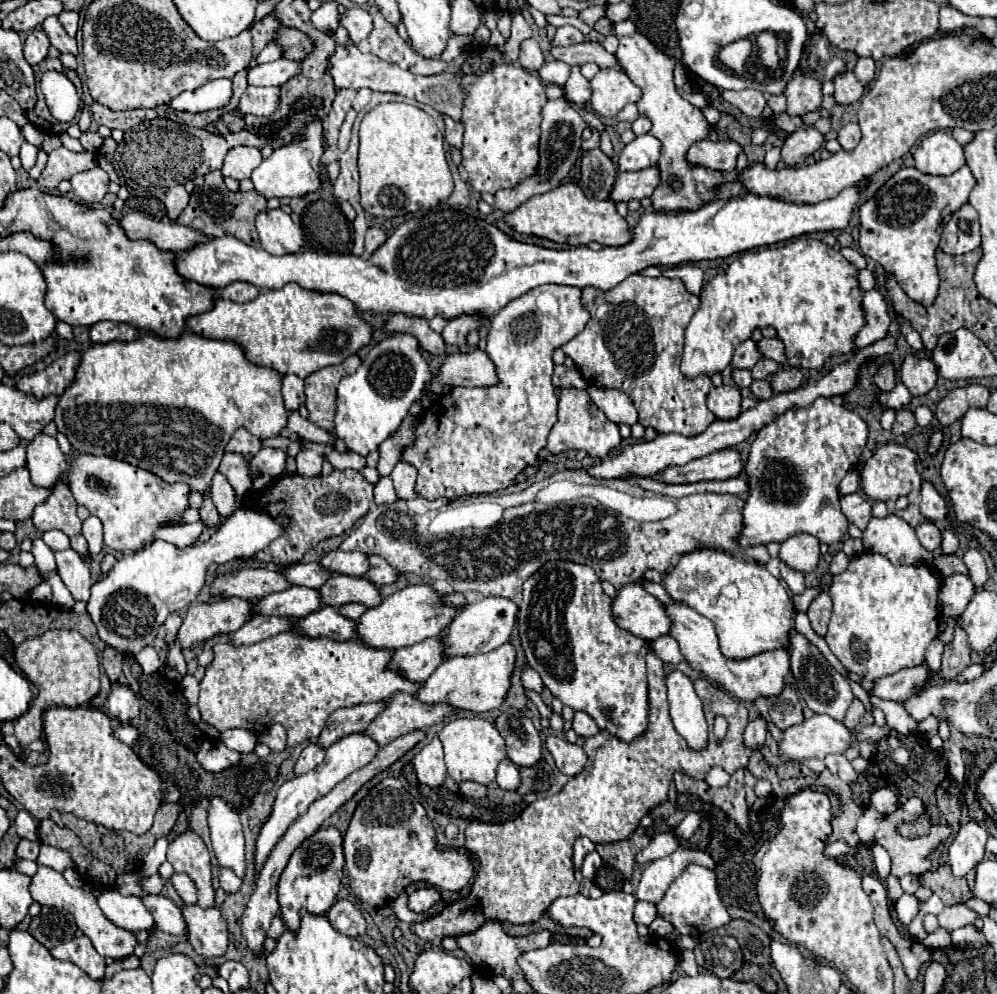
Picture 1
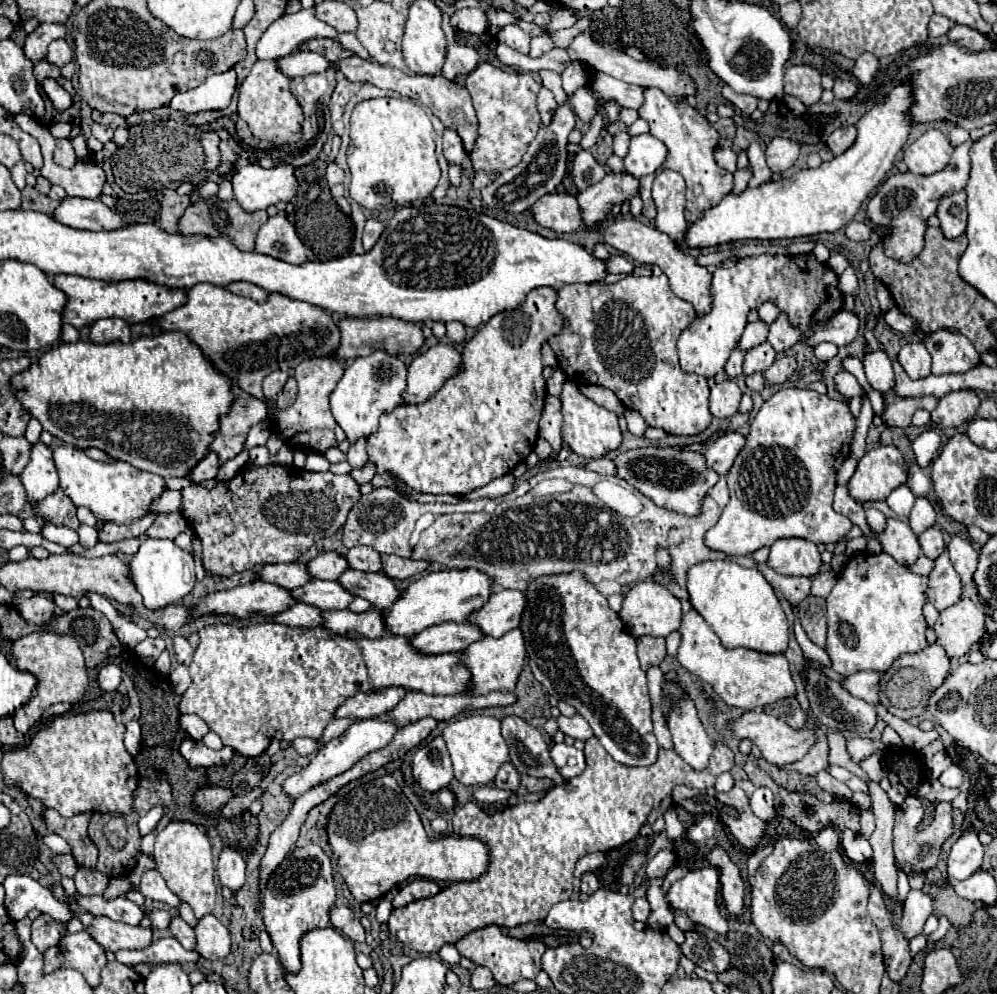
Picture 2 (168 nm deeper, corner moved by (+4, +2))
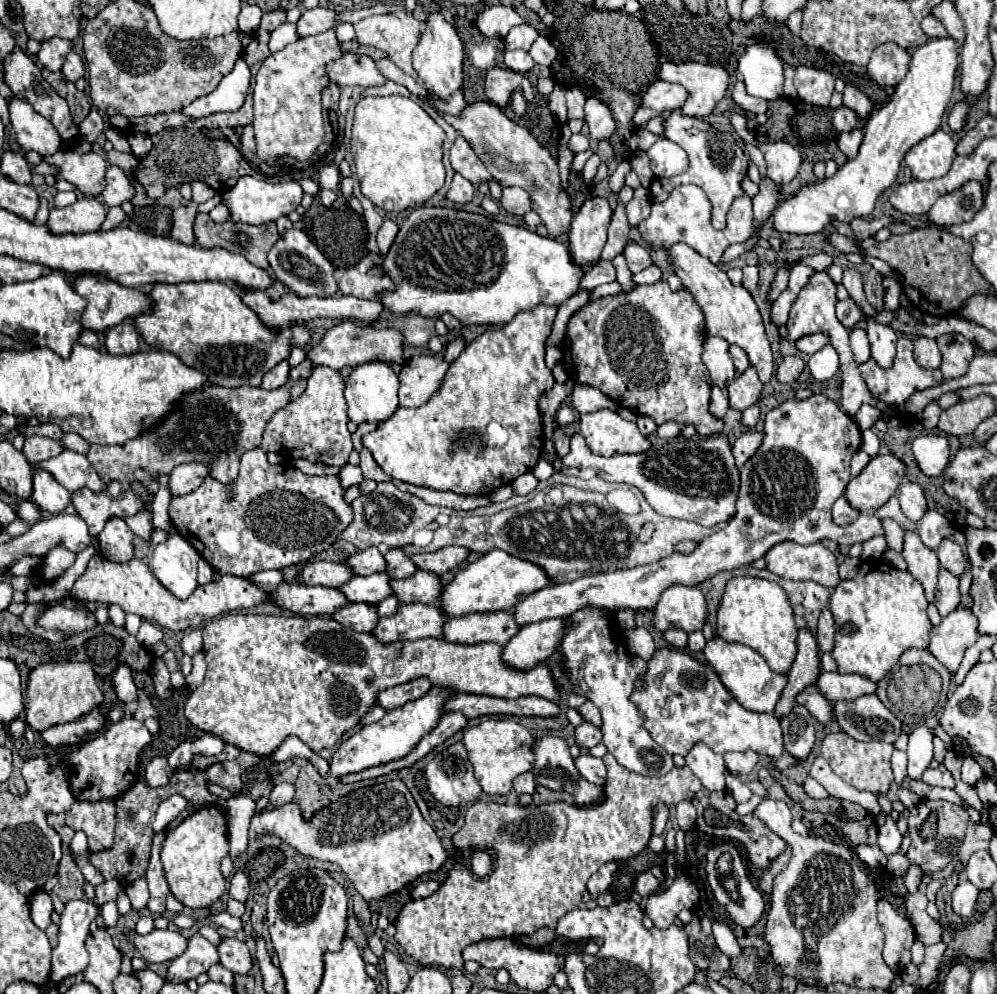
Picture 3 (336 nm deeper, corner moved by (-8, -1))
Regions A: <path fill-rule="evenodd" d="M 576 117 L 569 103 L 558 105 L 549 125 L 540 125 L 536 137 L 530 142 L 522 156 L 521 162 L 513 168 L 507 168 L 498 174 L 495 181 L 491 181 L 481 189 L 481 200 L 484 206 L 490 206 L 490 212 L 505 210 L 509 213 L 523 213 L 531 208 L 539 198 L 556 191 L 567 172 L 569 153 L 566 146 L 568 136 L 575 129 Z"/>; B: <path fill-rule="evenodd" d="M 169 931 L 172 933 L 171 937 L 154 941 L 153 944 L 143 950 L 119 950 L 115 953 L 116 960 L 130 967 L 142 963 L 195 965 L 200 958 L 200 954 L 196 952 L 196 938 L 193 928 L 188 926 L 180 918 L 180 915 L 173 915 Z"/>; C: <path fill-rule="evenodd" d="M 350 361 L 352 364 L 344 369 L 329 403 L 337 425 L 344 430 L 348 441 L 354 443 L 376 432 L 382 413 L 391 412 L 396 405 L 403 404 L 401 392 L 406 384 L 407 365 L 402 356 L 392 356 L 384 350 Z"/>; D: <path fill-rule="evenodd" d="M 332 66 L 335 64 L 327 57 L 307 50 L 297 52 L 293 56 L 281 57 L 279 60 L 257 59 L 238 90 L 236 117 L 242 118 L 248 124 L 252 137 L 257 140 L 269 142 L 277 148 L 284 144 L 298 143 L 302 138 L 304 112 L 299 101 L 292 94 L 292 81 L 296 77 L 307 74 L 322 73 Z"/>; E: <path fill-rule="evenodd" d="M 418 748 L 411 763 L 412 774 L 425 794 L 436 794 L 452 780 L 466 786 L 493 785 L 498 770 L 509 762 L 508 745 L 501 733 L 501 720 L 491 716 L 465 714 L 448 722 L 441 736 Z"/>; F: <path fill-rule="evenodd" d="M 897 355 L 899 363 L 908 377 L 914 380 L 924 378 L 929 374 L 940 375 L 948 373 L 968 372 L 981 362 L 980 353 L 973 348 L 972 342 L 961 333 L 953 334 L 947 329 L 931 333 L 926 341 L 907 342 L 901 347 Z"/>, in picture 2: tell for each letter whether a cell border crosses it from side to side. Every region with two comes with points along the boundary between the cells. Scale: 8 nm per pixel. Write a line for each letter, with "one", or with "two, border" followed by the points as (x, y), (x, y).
A: one
B: two, border (171, 937), (186, 950), (195, 949)
C: one
D: two, border (278, 60), (278, 66), (293, 78)
E: two, border (442, 735), (441, 737), (451, 759), (453, 777), (455, 779)
F: two, border (923, 341), (922, 343), (929, 353), (931, 372)

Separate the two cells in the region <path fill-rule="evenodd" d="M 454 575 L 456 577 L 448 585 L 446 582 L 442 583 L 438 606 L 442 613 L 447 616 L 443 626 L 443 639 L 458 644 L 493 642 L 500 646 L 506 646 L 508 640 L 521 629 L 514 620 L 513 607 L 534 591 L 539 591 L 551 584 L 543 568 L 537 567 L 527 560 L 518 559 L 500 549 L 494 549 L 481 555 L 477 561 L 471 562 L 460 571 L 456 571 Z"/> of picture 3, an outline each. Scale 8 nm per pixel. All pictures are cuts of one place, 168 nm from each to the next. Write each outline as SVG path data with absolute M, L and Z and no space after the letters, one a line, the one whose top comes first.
M500 549L481 555L477 561L456 571L454 575L456 577L448 585L446 582L442 583L438 597L438 606L447 618L471 615L471 613L512 611L522 599L551 584L543 568Z
M498 611L486 613L471 613L460 617L449 617L443 626L443 639L450 643L458 644L478 644L478 643L498 643L506 646L508 640L514 637L521 627L516 624L512 611Z

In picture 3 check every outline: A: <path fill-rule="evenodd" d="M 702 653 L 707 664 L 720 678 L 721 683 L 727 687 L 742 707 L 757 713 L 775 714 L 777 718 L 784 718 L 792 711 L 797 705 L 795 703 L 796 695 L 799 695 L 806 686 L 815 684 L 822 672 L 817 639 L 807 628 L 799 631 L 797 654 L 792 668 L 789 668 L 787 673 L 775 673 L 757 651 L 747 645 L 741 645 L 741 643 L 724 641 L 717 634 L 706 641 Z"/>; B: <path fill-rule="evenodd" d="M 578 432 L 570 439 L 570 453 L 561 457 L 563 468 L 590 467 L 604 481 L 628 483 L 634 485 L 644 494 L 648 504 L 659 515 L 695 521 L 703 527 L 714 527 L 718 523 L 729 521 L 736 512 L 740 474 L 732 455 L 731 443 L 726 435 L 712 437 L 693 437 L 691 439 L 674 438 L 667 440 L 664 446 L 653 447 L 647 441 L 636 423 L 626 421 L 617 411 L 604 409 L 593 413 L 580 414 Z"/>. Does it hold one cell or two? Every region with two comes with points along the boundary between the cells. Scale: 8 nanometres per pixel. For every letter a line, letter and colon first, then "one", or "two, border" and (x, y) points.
A: two, border (787, 673), (787, 682), (775, 704), (775, 713)
B: two, border (578, 434), (593, 452), (601, 456), (637, 453), (651, 448)

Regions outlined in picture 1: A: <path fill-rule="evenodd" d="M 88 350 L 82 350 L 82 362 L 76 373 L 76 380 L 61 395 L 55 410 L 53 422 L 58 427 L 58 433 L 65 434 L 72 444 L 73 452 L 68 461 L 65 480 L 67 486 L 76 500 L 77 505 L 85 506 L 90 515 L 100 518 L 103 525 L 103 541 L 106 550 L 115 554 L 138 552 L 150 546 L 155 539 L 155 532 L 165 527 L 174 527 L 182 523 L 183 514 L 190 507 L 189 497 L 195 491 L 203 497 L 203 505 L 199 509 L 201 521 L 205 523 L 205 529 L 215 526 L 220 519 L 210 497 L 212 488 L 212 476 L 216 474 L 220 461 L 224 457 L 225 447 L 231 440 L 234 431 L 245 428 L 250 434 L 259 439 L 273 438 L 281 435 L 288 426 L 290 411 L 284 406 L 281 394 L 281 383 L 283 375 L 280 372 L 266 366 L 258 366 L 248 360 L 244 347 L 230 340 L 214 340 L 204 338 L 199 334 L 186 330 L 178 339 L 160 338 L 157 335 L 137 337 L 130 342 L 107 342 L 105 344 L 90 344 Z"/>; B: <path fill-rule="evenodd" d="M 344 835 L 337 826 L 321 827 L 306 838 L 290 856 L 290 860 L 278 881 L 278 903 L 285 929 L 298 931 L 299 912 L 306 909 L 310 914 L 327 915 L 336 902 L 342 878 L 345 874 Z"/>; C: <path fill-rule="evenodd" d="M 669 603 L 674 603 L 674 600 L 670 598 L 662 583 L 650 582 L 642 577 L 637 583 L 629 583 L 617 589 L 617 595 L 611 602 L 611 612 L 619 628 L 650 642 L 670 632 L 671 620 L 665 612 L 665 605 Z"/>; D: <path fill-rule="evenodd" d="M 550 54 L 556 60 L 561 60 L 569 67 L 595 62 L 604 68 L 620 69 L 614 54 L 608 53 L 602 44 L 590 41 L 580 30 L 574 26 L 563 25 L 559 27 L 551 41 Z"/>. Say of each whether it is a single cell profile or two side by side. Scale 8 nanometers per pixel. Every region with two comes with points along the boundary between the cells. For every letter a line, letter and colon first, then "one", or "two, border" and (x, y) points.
A: two, border (74, 453), (82, 452), (116, 457), (148, 469), (168, 482), (187, 483), (195, 490)
B: one
C: two, border (638, 583), (651, 594), (664, 605)
D: two, border (587, 39), (580, 43), (571, 43), (564, 46), (552, 45)

